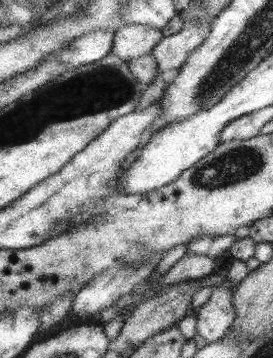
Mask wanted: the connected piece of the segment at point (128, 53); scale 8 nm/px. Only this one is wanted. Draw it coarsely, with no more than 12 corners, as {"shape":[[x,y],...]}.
{"shape":[[121,25],[109,52],[128,63],[162,38],[146,25]]}

